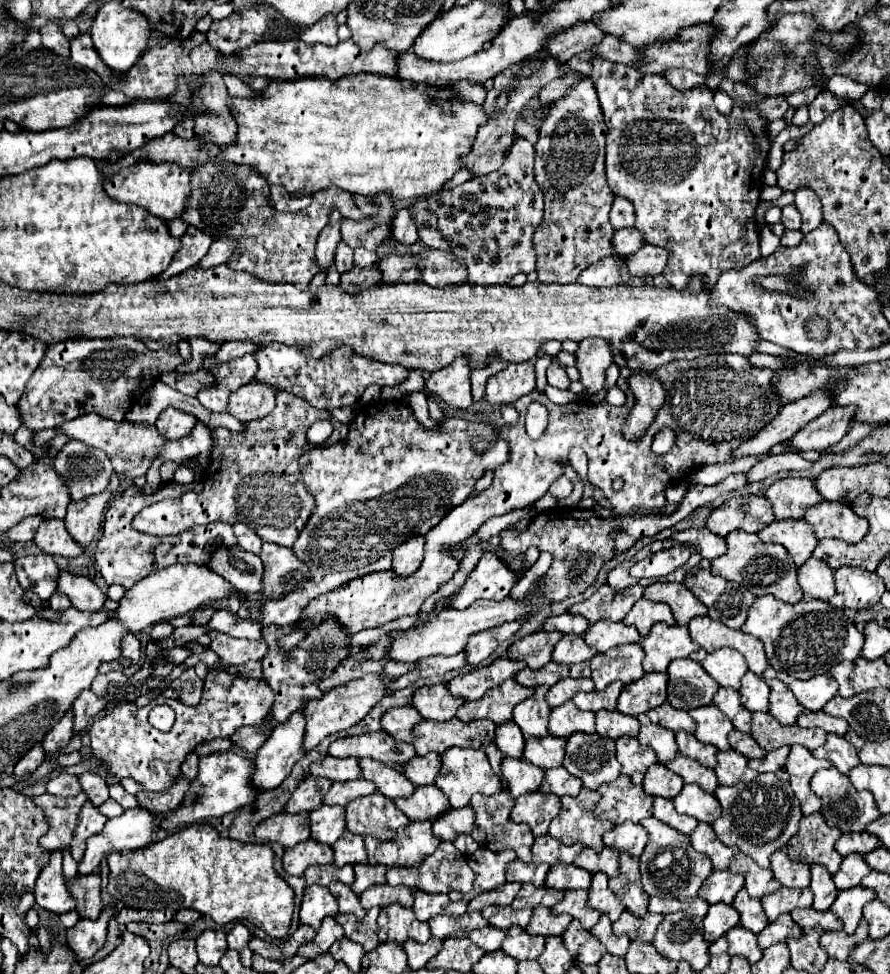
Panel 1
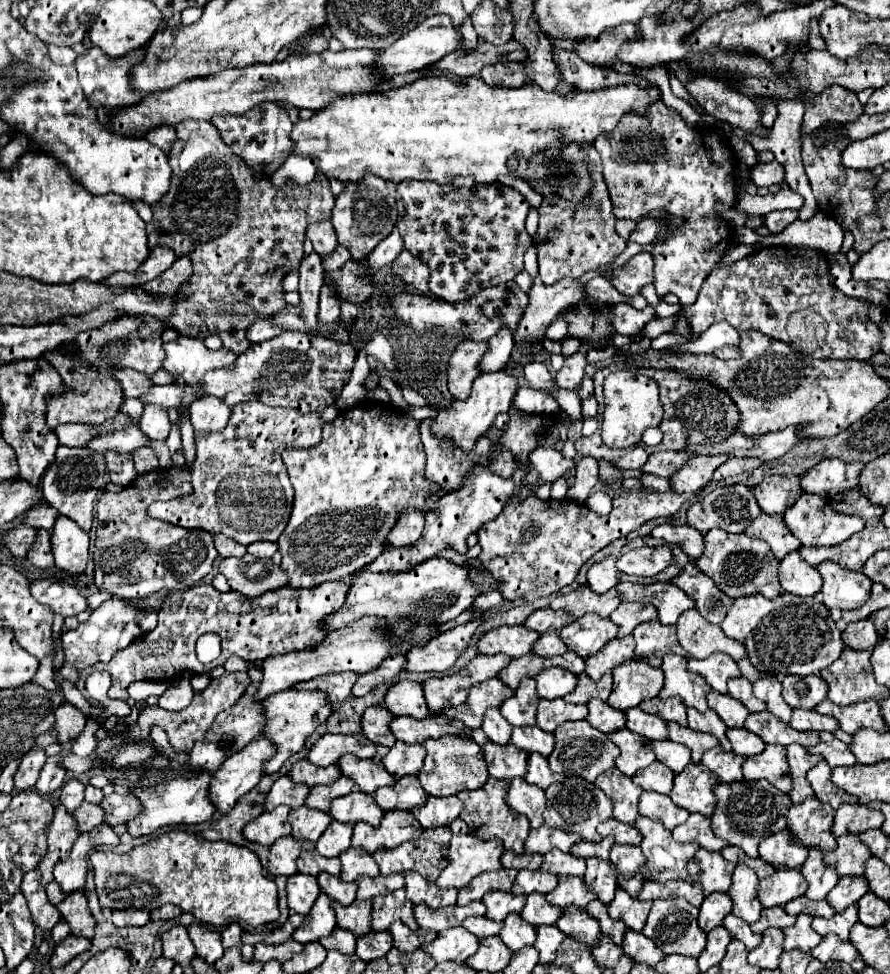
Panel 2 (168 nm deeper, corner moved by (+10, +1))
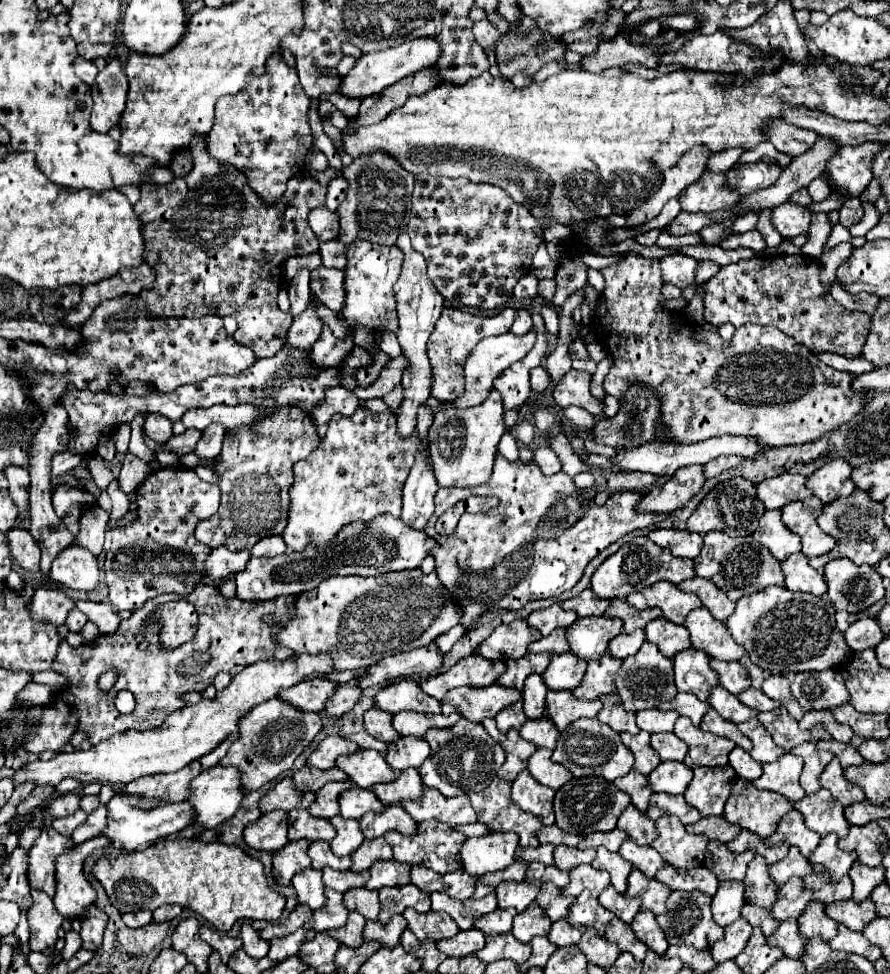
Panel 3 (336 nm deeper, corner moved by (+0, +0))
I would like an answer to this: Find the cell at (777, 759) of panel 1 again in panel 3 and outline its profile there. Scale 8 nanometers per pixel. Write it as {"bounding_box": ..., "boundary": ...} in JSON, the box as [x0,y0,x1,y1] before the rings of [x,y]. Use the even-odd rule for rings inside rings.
{"bounding_box":[754,753,806,801],"boundary":[[[786,753],[782,755],[778,761],[774,763],[764,763],[764,773],[760,779],[754,781],[756,789],[768,789],[768,791],[776,791],[780,795],[784,795],[786,799],[800,801],[806,793],[802,791],[798,779],[802,773],[802,759]]]}

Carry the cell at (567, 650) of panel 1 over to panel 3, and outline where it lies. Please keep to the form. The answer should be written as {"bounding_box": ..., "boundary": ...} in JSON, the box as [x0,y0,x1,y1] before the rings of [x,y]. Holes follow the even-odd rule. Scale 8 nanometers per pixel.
{"bounding_box":[528,629,568,653],"boundary":[[[556,629],[552,631],[548,637],[542,637],[540,641],[534,641],[528,645],[530,653],[542,653],[542,651],[550,651],[550,653],[568,653],[568,641],[564,637],[564,629]]]}

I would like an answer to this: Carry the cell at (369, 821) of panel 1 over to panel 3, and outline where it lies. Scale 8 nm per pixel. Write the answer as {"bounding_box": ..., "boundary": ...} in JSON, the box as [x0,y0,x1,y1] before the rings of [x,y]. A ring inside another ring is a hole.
{"bounding_box":[340,787,386,819],"boundary":[[[352,787],[340,795],[340,815],[344,819],[360,819],[364,813],[374,811],[382,813],[386,809],[384,803],[374,795],[372,789]]]}

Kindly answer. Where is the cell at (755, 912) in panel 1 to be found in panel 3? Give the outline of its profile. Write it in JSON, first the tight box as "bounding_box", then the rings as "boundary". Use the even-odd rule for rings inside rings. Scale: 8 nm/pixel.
{"bounding_box":[746,855,776,909],"boundary":[[[756,855],[746,871],[746,903],[758,905],[762,909],[772,909],[772,903],[776,903],[776,889],[772,887],[772,879],[768,875],[768,865],[764,863],[764,857]]]}

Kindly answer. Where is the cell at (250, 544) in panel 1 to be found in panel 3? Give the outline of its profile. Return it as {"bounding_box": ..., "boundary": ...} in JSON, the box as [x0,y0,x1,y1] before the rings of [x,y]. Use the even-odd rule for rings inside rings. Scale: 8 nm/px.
{"bounding_box":[208,547,250,581],"boundary":[[[226,547],[212,549],[212,555],[208,557],[208,577],[214,581],[228,579],[236,571],[242,571],[250,559],[250,551],[228,551]]]}

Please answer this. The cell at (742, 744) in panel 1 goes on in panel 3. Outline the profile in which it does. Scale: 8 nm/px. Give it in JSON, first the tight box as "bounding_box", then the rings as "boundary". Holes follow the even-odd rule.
{"bounding_box":[738,719,784,763],"boundary":[[[750,719],[746,723],[740,723],[738,729],[752,741],[752,759],[756,759],[758,763],[768,763],[768,761],[776,761],[784,755],[784,749],[778,747],[774,743],[774,739],[768,735],[768,731],[760,725],[758,719]]]}

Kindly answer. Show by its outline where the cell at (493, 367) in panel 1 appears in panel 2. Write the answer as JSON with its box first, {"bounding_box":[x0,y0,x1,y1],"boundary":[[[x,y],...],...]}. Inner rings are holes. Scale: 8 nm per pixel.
{"bounding_box":[480,328,514,372],"boundary":[[[500,328],[498,334],[494,334],[490,340],[488,340],[488,346],[490,350],[484,354],[480,366],[482,370],[486,372],[496,372],[496,370],[502,370],[510,358],[510,352],[514,348],[514,340],[512,340],[512,330],[510,328]]]}

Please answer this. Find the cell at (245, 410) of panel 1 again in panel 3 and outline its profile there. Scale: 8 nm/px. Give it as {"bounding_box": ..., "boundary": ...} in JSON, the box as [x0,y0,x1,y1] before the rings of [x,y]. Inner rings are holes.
{"bounding_box":[194,423,226,459],"boundary":[[[210,423],[210,425],[204,429],[200,441],[196,443],[194,453],[196,453],[200,459],[214,459],[214,457],[220,453],[220,449],[222,449],[224,431],[226,431],[226,429],[224,429],[220,423]]]}

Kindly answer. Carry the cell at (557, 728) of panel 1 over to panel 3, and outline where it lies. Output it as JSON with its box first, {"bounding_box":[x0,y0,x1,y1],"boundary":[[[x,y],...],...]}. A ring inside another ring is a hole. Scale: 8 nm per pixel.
{"bounding_box":[546,691,602,731],"boundary":[[[548,691],[546,695],[546,717],[564,731],[572,721],[580,717],[596,717],[602,709],[602,701],[580,701],[570,691]]]}

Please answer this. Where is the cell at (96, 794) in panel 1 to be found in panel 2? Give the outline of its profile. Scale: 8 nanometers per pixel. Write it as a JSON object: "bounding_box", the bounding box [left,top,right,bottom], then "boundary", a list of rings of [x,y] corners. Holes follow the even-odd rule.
{"bounding_box":[60,780,84,812],"boundary":[[[68,780],[60,790],[60,804],[66,808],[66,812],[74,812],[84,800],[84,784],[78,780]]]}

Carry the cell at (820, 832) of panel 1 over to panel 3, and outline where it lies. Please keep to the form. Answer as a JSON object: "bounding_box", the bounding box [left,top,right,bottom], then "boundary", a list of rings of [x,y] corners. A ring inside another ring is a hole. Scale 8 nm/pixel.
{"bounding_box":[794,789,850,839],"boundary":[[[820,789],[814,795],[806,795],[804,799],[794,803],[794,809],[802,813],[806,827],[816,831],[820,837],[836,833],[842,839],[850,831],[850,825],[844,819],[844,807],[830,795],[828,789]]]}

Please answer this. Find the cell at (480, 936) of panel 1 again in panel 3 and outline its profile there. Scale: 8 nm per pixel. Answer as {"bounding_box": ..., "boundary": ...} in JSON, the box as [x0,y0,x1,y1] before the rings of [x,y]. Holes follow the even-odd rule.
{"bounding_box":[474,909,516,935],"boundary":[[[496,909],[488,915],[482,915],[480,919],[476,919],[474,927],[480,929],[484,935],[500,935],[500,933],[508,933],[512,931],[512,921],[514,921],[516,911],[512,909]]]}

